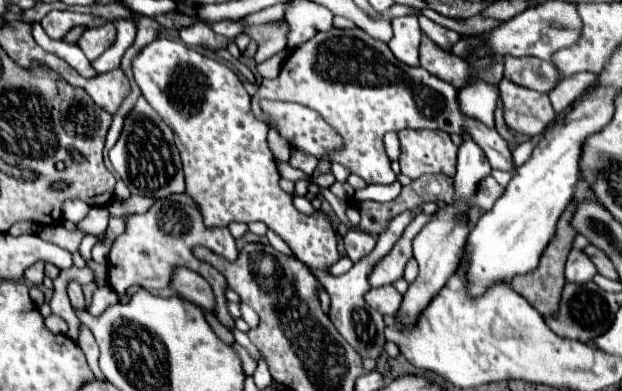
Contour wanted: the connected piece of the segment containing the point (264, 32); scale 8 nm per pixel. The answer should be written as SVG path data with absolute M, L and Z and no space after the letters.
M261 24L245 30L253 40L259 42L259 50L255 54L255 62L261 64L273 54L281 52L287 44L287 26L271 26L271 24Z

